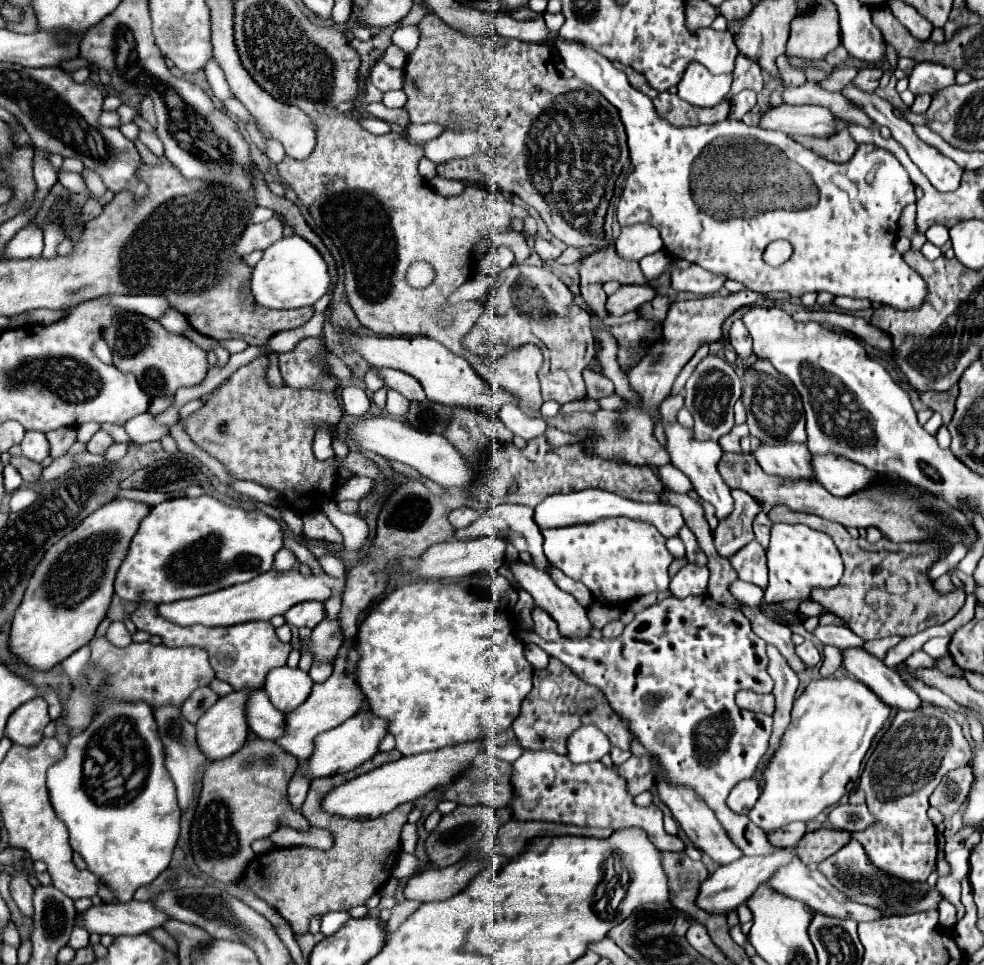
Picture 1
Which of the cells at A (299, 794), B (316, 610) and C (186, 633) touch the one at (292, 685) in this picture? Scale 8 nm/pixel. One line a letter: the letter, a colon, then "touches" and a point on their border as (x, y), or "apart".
A: apart
B: apart
C: touches (268, 673)

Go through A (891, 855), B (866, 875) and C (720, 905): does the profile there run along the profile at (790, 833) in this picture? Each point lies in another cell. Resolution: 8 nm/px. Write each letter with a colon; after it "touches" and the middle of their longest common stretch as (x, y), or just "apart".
A: apart
B: apart
C: touches (788, 846)

